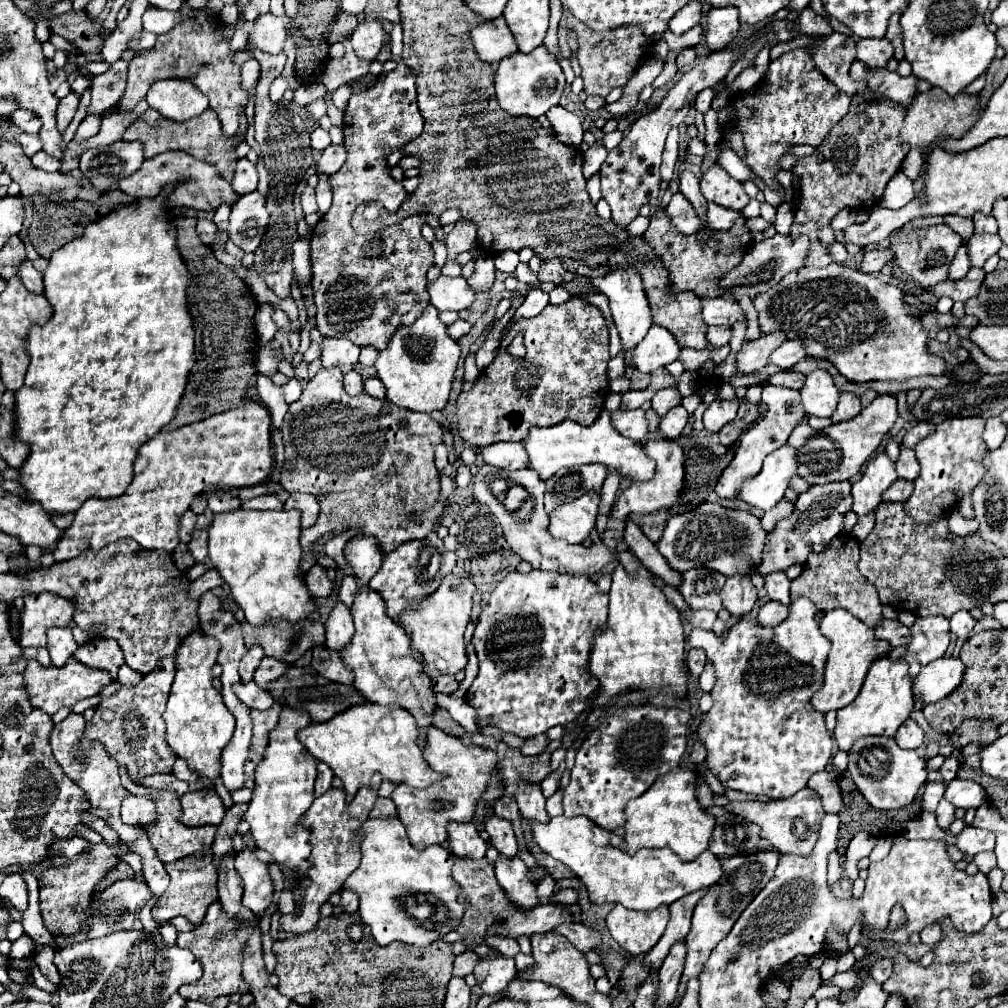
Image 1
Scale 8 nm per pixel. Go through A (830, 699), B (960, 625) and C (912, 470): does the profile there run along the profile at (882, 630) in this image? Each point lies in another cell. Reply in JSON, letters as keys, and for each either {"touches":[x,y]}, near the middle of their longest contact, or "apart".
{"A":{"touches":[880,638]},"B":"apart","C":"apart"}

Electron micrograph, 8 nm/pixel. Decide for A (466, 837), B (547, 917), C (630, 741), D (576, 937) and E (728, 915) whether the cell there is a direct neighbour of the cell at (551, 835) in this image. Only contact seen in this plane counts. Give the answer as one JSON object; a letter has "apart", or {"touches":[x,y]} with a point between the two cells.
{"A":"apart","B":"apart","C":{"touches":[590,819]},"D":"apart","E":{"touches":[721,873]}}

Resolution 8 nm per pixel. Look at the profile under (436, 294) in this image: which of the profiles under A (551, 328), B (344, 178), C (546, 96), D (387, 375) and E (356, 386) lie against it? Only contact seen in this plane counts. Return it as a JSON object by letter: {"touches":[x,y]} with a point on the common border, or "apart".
{"A":"apart","B":{"touches":[427,293]},"C":"apart","D":{"touches":[434,306]},"E":"apart"}

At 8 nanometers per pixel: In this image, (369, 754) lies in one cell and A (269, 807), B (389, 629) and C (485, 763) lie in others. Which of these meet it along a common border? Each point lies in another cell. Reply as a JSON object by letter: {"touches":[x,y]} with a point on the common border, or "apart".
{"A":{"touches":[303,744]},"B":{"touches":[401,708]},"C":{"touches":[430,767]}}

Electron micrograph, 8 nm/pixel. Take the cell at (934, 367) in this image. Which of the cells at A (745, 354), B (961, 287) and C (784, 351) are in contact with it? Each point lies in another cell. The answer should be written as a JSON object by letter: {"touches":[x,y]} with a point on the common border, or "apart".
{"A":{"touches":[777,330]},"B":"apart","C":{"touches":[802,344]}}

